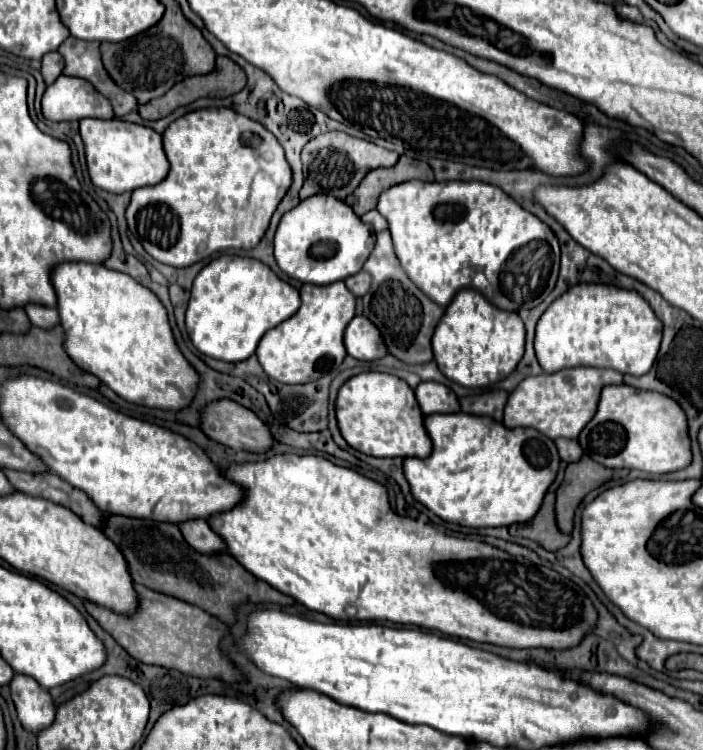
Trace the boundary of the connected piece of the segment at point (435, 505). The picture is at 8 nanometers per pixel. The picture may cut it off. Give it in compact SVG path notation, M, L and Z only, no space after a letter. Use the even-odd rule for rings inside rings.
M462 411L452 415L428 415L424 423L428 433L432 433L432 455L426 459L404 459L404 475L410 483L414 499L426 505L440 519L464 527L508 527L512 523L530 521L538 513L544 493L554 483L560 469L560 455L550 437L536 429L506 429L490 417Z

